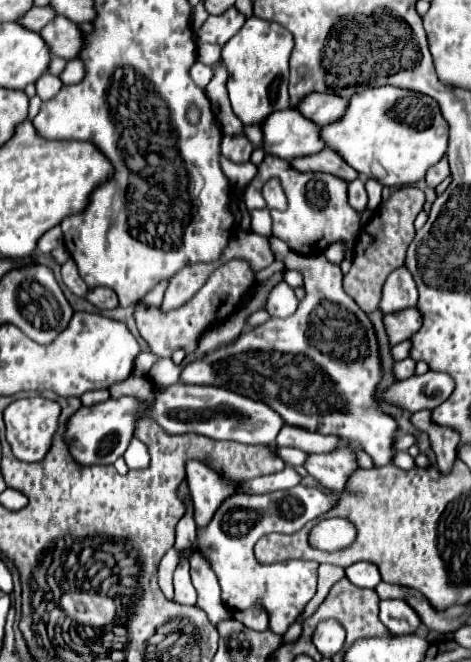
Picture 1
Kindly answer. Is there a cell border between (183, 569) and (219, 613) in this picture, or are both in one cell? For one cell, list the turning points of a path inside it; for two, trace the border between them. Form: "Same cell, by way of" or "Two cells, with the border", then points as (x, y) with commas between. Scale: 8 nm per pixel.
Two cells, with the border (189, 562), (190, 576), (193, 585), (195, 586), (195, 589), (198, 593), (198, 601), (196, 606)

